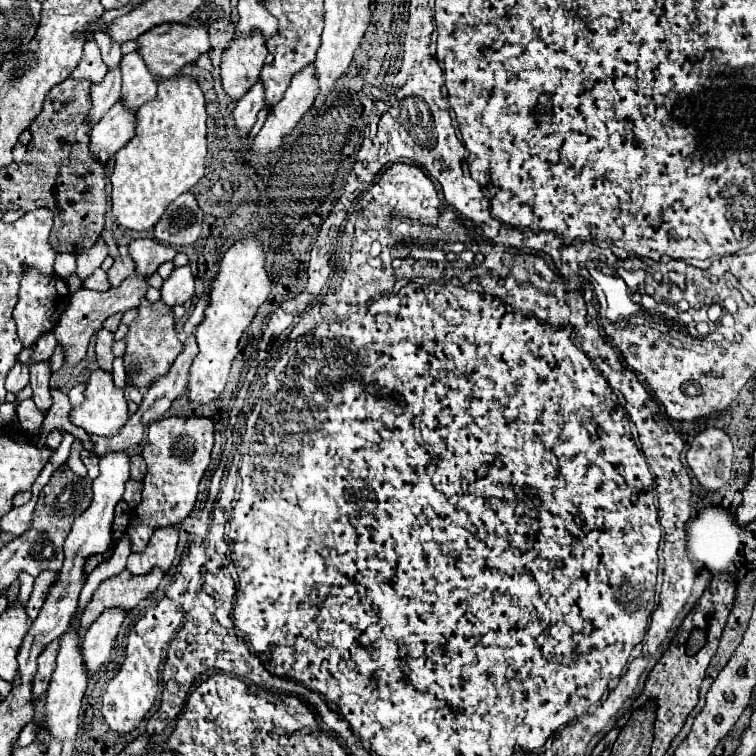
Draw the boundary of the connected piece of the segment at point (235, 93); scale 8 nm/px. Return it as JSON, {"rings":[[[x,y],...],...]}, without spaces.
{"rings":[[[259,33],[237,37],[227,45],[221,61],[221,83],[233,101],[239,101],[259,81],[265,57],[265,37]]]}

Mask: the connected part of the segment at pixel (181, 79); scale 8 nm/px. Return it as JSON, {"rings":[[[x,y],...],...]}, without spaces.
{"rings":[[[175,75],[171,79],[161,79],[157,77],[157,97],[143,103],[137,111],[137,127],[133,139],[117,151],[115,155],[115,167],[111,173],[111,205],[113,205],[113,215],[119,225],[135,231],[145,231],[151,229],[157,219],[163,215],[165,207],[169,201],[177,199],[183,191],[191,191],[199,179],[203,177],[205,171],[205,153],[207,153],[207,113],[205,113],[205,99],[203,91],[197,85],[197,81],[189,75]]]}

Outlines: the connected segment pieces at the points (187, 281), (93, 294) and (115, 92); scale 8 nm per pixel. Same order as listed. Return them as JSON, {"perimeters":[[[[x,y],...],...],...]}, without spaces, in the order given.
{"perimeters":[[[[185,265],[185,267],[173,269],[173,273],[163,281],[161,301],[167,307],[183,305],[185,301],[189,301],[193,297],[193,293],[195,293],[195,277],[193,277],[189,265]]],[[[129,275],[129,279],[125,279],[119,287],[115,289],[109,289],[109,291],[89,291],[89,289],[79,289],[75,293],[69,295],[69,303],[67,303],[67,309],[63,311],[59,323],[55,325],[53,333],[57,337],[57,341],[63,345],[63,351],[65,351],[65,361],[69,365],[75,365],[77,361],[81,361],[87,353],[87,345],[89,345],[89,339],[91,335],[103,325],[103,321],[117,313],[117,311],[127,311],[127,309],[133,309],[137,307],[137,299],[141,299],[147,291],[147,283],[145,279],[137,279],[137,275]]],[[[113,69],[105,75],[105,79],[97,87],[91,87],[91,107],[87,111],[83,125],[95,127],[101,121],[101,117],[117,103],[119,95],[121,95],[121,75],[117,75],[117,69]]]]}

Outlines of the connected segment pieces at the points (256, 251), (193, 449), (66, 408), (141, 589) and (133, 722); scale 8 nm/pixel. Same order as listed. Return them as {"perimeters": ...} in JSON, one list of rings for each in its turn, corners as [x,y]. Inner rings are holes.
{"perimeters":[[[[251,235],[237,241],[223,255],[219,273],[217,273],[215,281],[211,283],[209,305],[205,309],[205,317],[195,331],[199,353],[193,359],[193,365],[189,369],[189,383],[187,383],[189,403],[195,403],[195,405],[211,403],[223,391],[227,377],[229,377],[231,363],[237,355],[239,339],[241,339],[245,327],[251,323],[257,307],[261,303],[265,303],[265,299],[271,291],[263,263],[265,263],[263,247]]],[[[169,417],[159,419],[147,429],[147,443],[141,451],[147,463],[141,503],[133,509],[125,537],[131,539],[131,551],[145,551],[151,535],[163,527],[177,527],[193,509],[197,487],[209,465],[213,447],[213,423],[207,417]]],[[[51,389],[51,399],[53,399],[53,405],[49,409],[49,415],[45,415],[45,421],[43,421],[43,427],[37,433],[35,445],[38,447],[44,446],[47,433],[51,429],[63,429],[63,431],[69,431],[76,439],[79,439],[83,443],[84,449],[95,454],[88,433],[69,421],[71,405],[69,405],[67,395],[63,391],[59,391],[59,389]]],[[[123,571],[115,577],[105,579],[99,589],[95,591],[91,603],[85,607],[79,629],[87,631],[89,625],[107,609],[119,607],[123,611],[133,609],[141,599],[145,599],[149,593],[153,593],[163,577],[163,571],[151,571],[145,575],[131,575],[129,571]]],[[[129,635],[129,643],[125,647],[125,661],[103,693],[103,717],[107,725],[117,733],[133,731],[141,723],[141,719],[151,711],[159,693],[159,665],[163,659],[161,655],[163,645],[159,649],[155,649],[153,645],[153,653],[151,653],[151,643],[149,647],[145,647],[147,643],[137,643],[145,639],[147,637],[141,637],[141,635]]]]}

